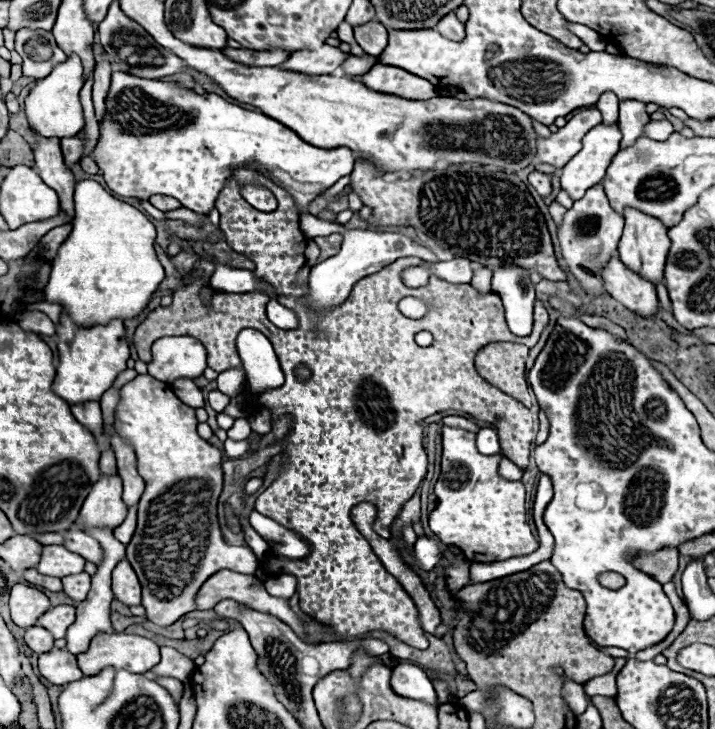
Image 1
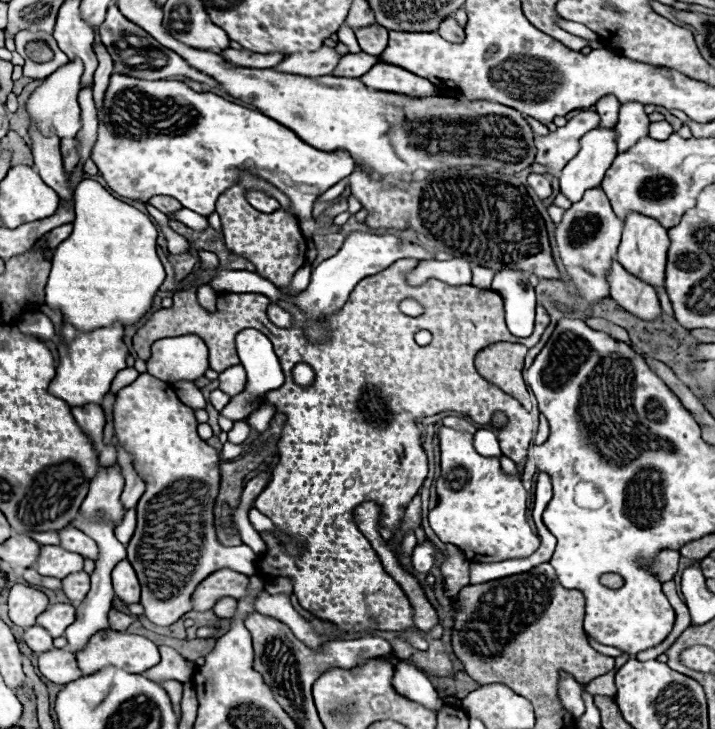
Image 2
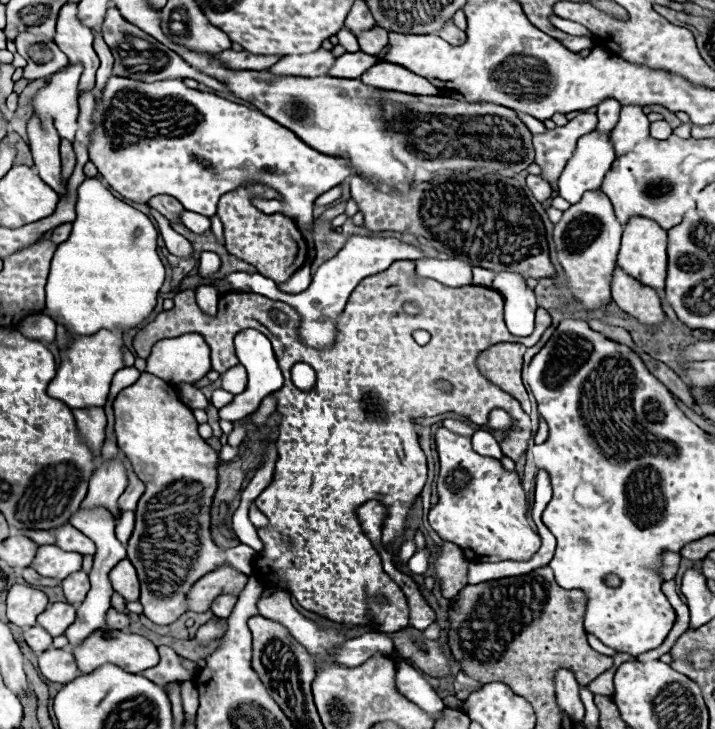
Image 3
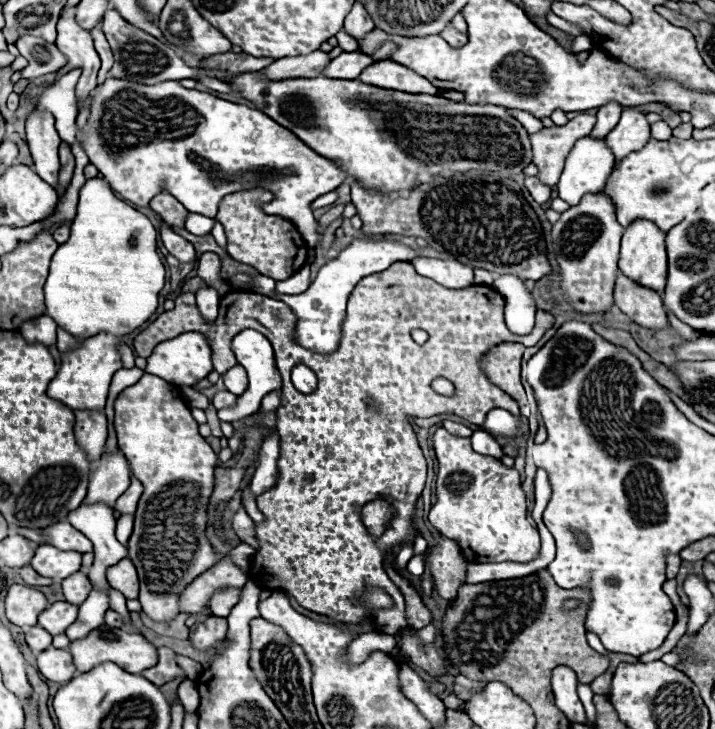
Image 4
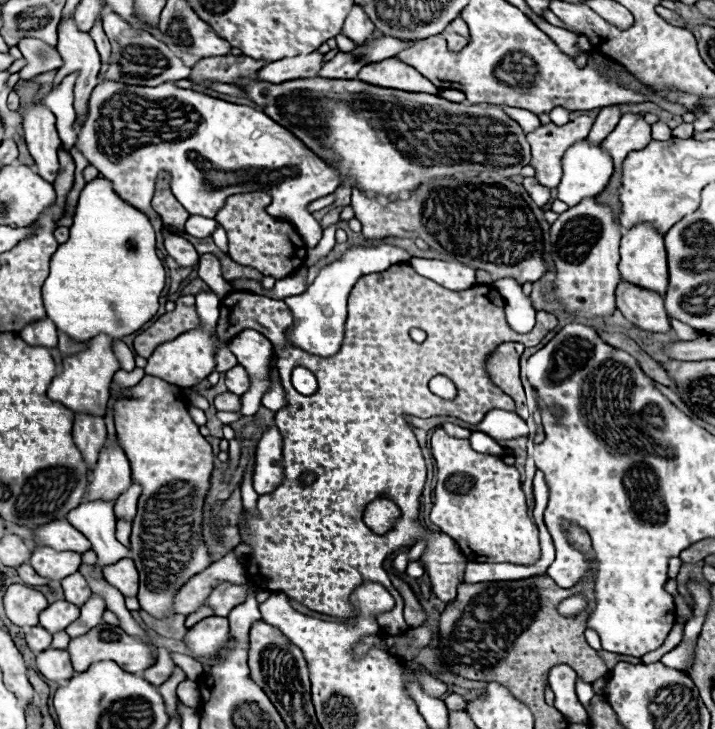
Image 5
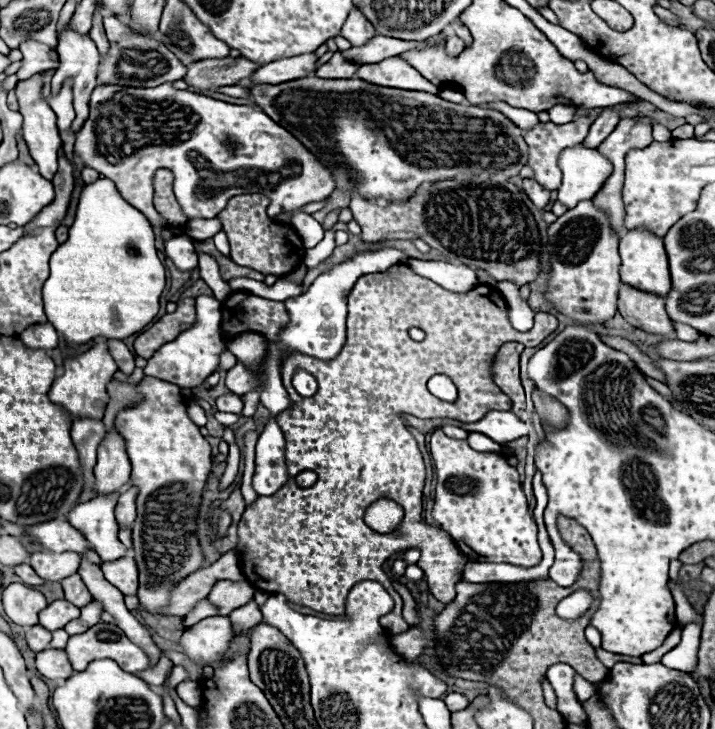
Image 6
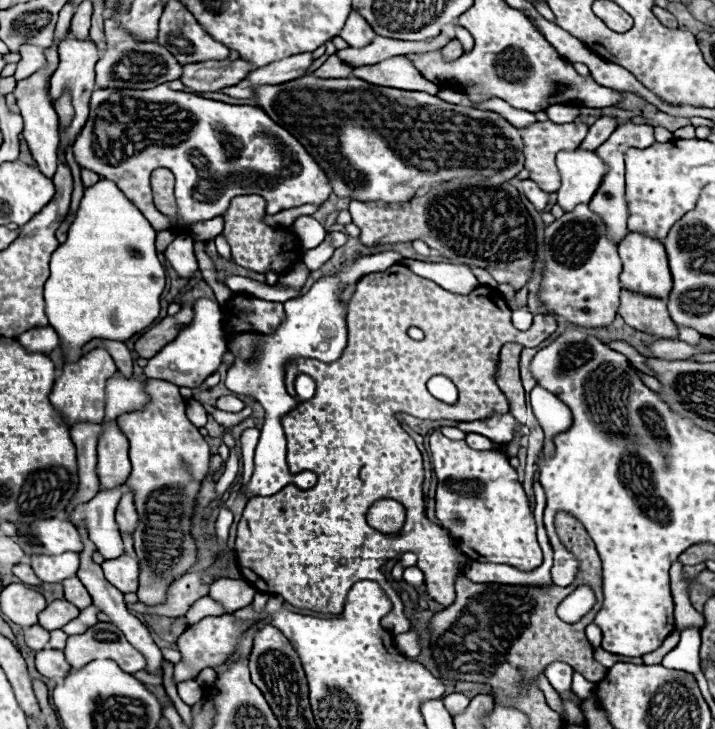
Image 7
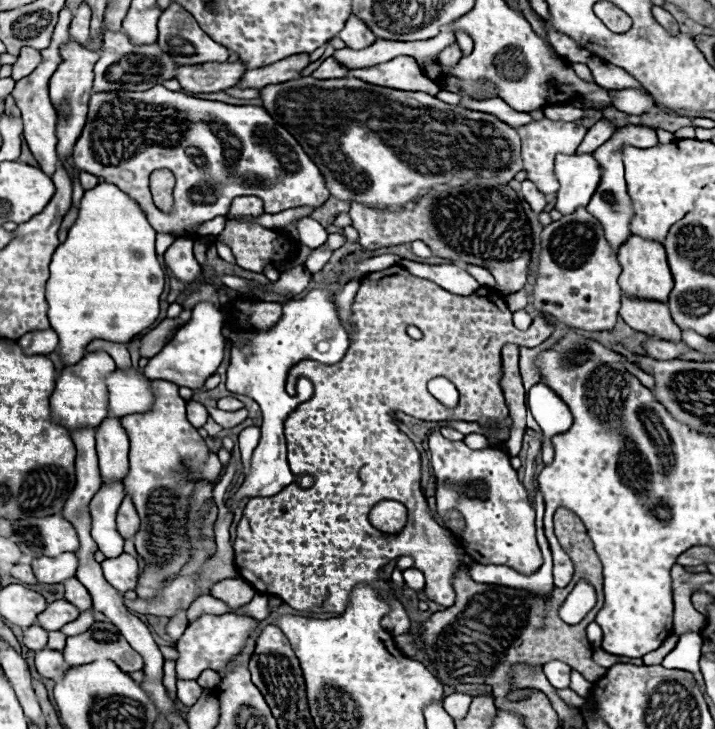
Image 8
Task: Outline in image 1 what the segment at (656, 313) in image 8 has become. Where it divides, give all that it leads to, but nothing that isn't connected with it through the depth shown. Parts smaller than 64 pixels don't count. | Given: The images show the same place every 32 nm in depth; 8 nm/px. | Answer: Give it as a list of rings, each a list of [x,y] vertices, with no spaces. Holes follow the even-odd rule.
[[[612,256],[600,270],[602,282],[612,298],[622,302],[626,308],[640,316],[654,316],[658,310],[658,298],[654,284],[636,276],[628,266],[622,264],[618,256]]]

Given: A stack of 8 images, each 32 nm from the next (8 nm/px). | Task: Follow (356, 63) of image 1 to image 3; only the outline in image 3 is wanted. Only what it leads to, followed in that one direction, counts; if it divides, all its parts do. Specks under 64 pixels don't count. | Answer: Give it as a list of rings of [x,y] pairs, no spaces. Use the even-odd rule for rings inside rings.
[[[388,46],[378,54],[378,56],[370,56],[370,54],[364,54],[364,52],[346,52],[342,54],[336,64],[332,66],[332,70],[328,72],[330,76],[338,76],[338,78],[358,78],[360,74],[364,74],[374,62],[378,62],[378,58],[382,60],[384,54],[386,54]]]

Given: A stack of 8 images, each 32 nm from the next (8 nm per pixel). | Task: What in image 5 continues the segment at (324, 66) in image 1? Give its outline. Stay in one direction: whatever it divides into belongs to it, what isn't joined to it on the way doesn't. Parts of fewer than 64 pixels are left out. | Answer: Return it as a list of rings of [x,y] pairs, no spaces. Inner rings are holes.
[[[312,52],[306,56],[292,56],[284,60],[276,60],[266,64],[260,72],[258,78],[266,82],[284,82],[284,80],[294,80],[294,78],[314,78],[318,76],[320,68],[324,66],[324,54]]]

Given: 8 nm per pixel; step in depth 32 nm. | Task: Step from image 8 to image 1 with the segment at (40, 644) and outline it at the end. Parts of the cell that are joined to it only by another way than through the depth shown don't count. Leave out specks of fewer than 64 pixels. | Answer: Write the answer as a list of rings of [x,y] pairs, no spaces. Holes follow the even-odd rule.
[[[40,626],[26,628],[24,642],[26,642],[26,644],[30,646],[30,650],[34,650],[36,654],[44,654],[44,652],[50,652],[50,650],[54,648],[54,636],[52,636],[46,628],[40,628]]]

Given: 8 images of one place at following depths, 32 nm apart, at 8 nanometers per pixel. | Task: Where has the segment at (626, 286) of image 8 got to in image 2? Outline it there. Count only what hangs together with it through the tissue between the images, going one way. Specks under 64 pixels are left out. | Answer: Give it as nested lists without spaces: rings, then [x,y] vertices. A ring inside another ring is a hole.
[[[630,212],[626,216],[626,224],[624,224],[624,232],[622,232],[622,242],[618,248],[618,262],[632,272],[634,276],[638,276],[640,280],[652,284],[652,286],[662,286],[664,284],[664,268],[666,268],[666,252],[668,252],[668,234],[666,230],[660,226],[658,220],[638,214],[638,212]]]

